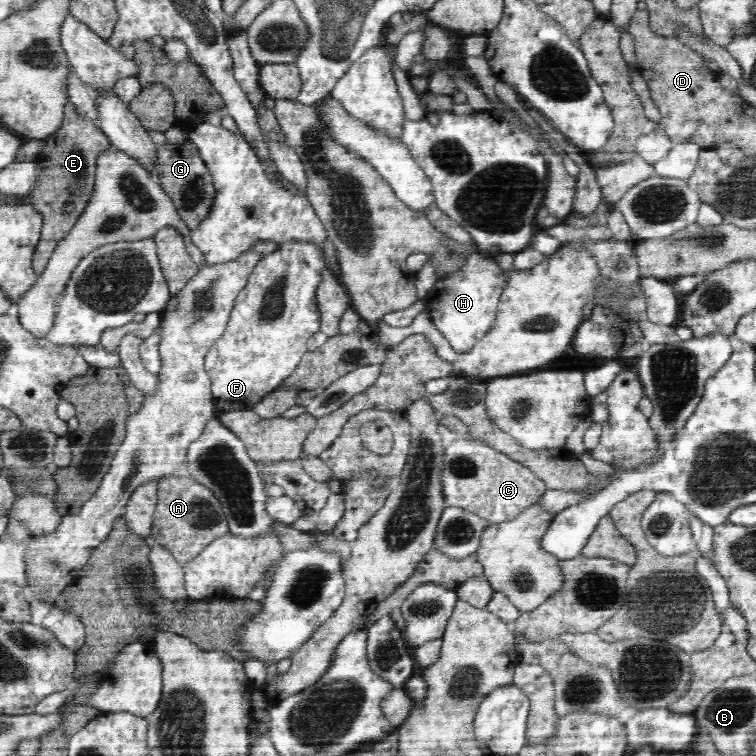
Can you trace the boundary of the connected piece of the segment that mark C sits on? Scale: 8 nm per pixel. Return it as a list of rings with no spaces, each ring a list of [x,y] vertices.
[[[462,438],[446,448],[440,482],[446,505],[474,512],[493,524],[512,520],[524,509],[537,504],[548,490],[545,481],[526,465],[480,440]]]

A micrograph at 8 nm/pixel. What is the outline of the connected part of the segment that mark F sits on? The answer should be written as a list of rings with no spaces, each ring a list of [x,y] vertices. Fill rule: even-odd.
[[[306,242],[279,243],[276,251],[271,252],[269,255],[264,255],[255,265],[254,272],[251,272],[246,286],[239,292],[238,298],[234,302],[234,308],[230,312],[230,320],[228,320],[224,334],[214,343],[214,346],[210,347],[205,356],[205,370],[212,382],[213,402],[218,412],[251,410],[256,404],[261,403],[267,395],[283,385],[284,380],[293,375],[296,368],[301,364],[302,357],[309,351],[307,340],[310,340],[310,337],[320,330],[320,314],[318,301],[315,298],[315,289],[318,288],[319,272],[322,269],[328,269],[328,260],[326,260],[324,251],[320,251],[314,243]]]

